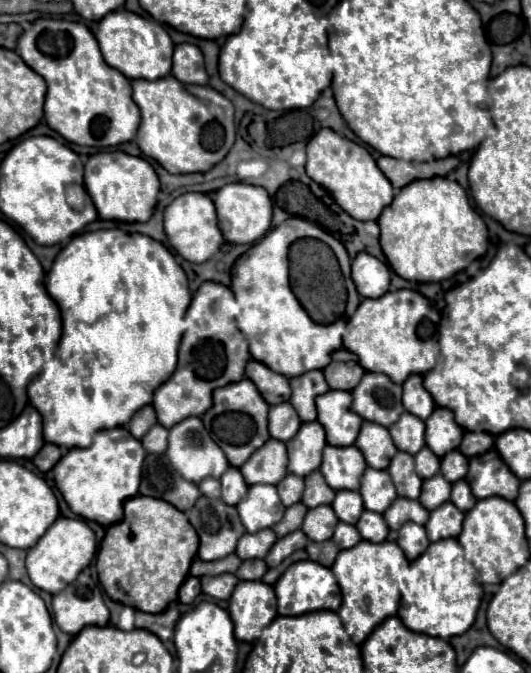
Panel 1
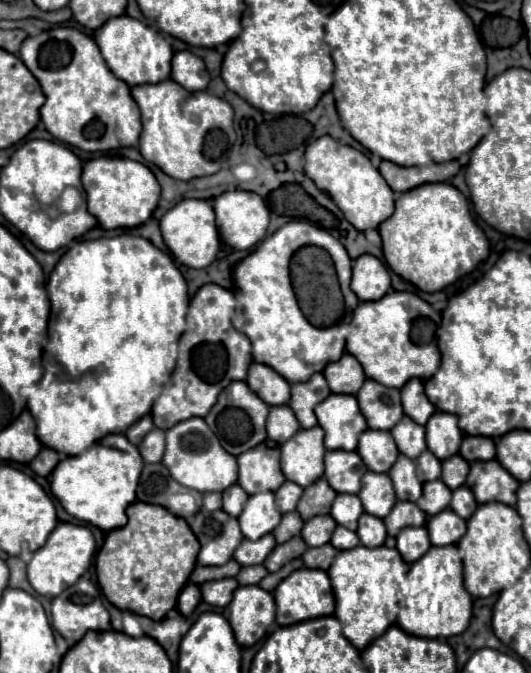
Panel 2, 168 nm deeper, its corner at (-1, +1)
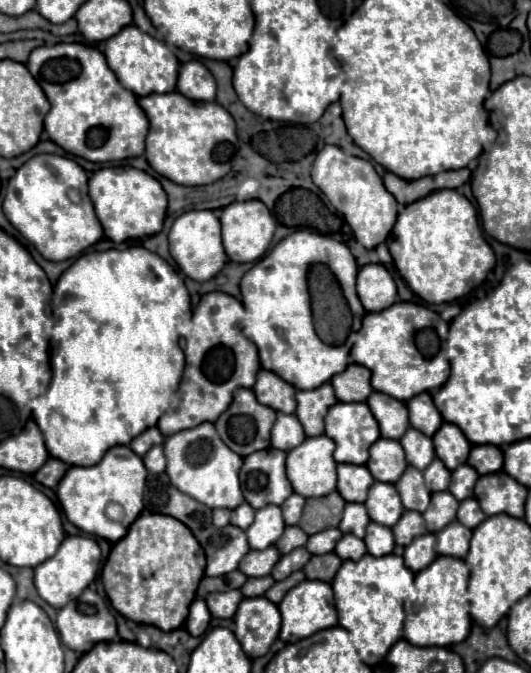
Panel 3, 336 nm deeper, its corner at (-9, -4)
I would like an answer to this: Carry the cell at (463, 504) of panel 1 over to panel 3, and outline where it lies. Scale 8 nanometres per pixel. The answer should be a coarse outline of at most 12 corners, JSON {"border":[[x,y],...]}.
{"border":[[477,499],[461,501],[457,521],[475,529],[485,521]]}

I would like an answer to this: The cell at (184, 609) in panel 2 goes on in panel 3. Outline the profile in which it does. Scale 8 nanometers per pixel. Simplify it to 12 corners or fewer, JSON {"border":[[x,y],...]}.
{"border":[[203,599],[189,607],[185,627],[191,635],[201,637],[209,627],[209,609]]}

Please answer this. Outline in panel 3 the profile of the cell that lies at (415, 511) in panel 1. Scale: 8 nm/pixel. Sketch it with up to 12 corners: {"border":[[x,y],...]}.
{"border":[[405,511],[393,525],[397,545],[409,545],[425,535],[425,519]]}

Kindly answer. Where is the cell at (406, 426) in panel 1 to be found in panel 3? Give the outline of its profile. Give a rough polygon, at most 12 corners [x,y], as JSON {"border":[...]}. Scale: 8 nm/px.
{"border":[[413,427],[399,443],[407,463],[423,471],[435,459],[431,437]]}

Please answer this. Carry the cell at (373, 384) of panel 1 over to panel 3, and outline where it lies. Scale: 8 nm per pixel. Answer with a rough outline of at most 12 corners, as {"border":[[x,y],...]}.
{"border":[[373,391],[367,399],[381,437],[409,427],[407,405]]}

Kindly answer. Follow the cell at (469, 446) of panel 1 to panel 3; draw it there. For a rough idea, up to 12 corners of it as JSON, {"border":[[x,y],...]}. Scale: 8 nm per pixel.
{"border":[[473,445],[467,463],[487,475],[501,471],[503,453],[493,445]]}

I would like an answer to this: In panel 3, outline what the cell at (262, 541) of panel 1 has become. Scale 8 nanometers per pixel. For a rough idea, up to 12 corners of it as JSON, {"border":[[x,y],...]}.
{"border":[[277,547],[249,551],[239,569],[247,577],[269,575],[279,561]]}

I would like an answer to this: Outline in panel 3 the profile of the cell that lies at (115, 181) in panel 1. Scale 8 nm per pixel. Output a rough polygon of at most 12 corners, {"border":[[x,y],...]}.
{"border":[[135,167],[89,175],[105,235],[141,239],[163,229],[167,193]]}

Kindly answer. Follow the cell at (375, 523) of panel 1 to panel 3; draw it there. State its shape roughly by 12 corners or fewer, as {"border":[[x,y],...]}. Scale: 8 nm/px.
{"border":[[369,523],[365,545],[375,557],[395,547],[389,527]]}

